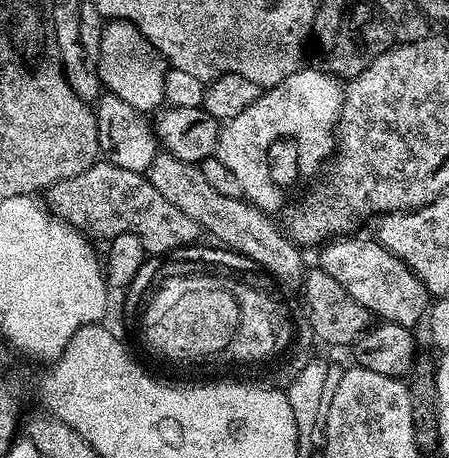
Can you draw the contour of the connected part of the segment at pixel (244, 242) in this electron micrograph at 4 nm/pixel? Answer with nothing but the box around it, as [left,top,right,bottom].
[149,153,305,291]

